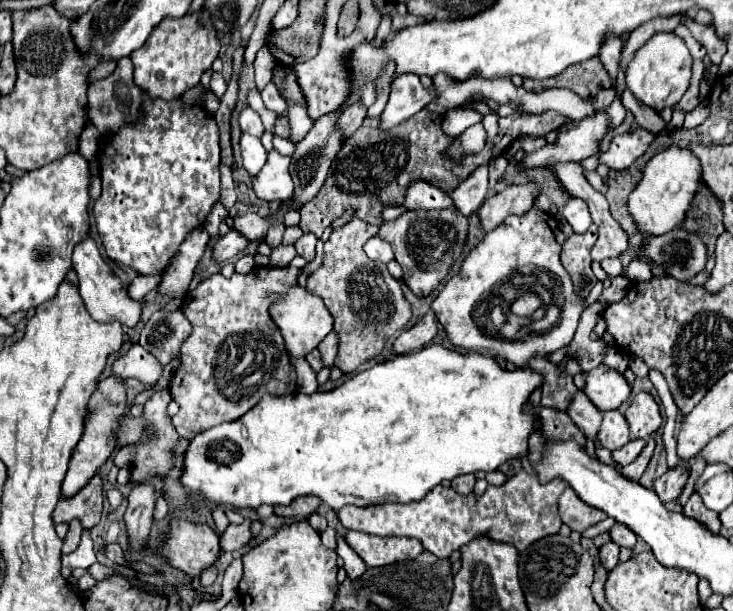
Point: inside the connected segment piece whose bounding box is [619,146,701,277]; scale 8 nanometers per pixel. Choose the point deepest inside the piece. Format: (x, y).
(658, 204)

